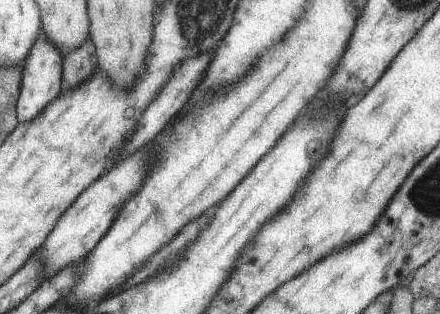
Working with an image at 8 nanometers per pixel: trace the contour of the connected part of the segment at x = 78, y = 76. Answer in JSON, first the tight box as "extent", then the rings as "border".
{"extent":[61,37,98,91],"border":[[[87,37],[79,47],[67,51],[62,56],[61,67],[63,90],[69,91],[69,89],[81,85],[83,81],[87,81],[98,67],[95,47],[93,47],[91,39]]]}

